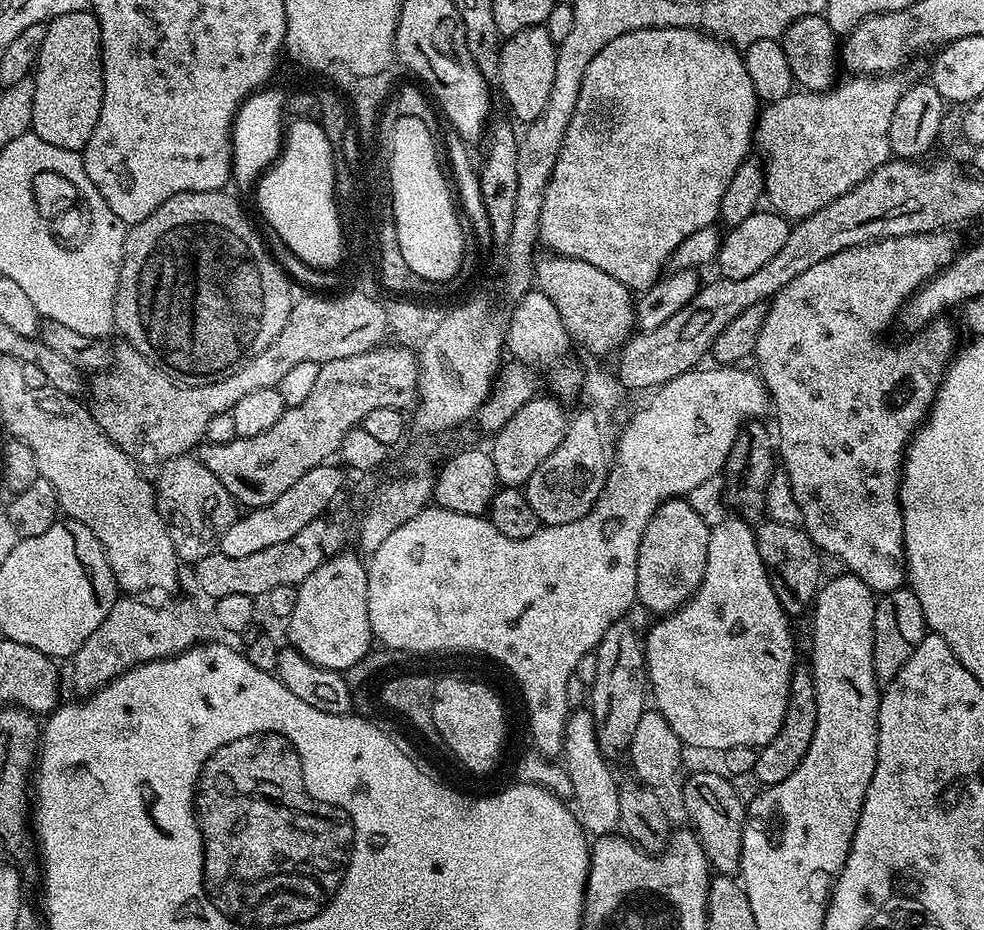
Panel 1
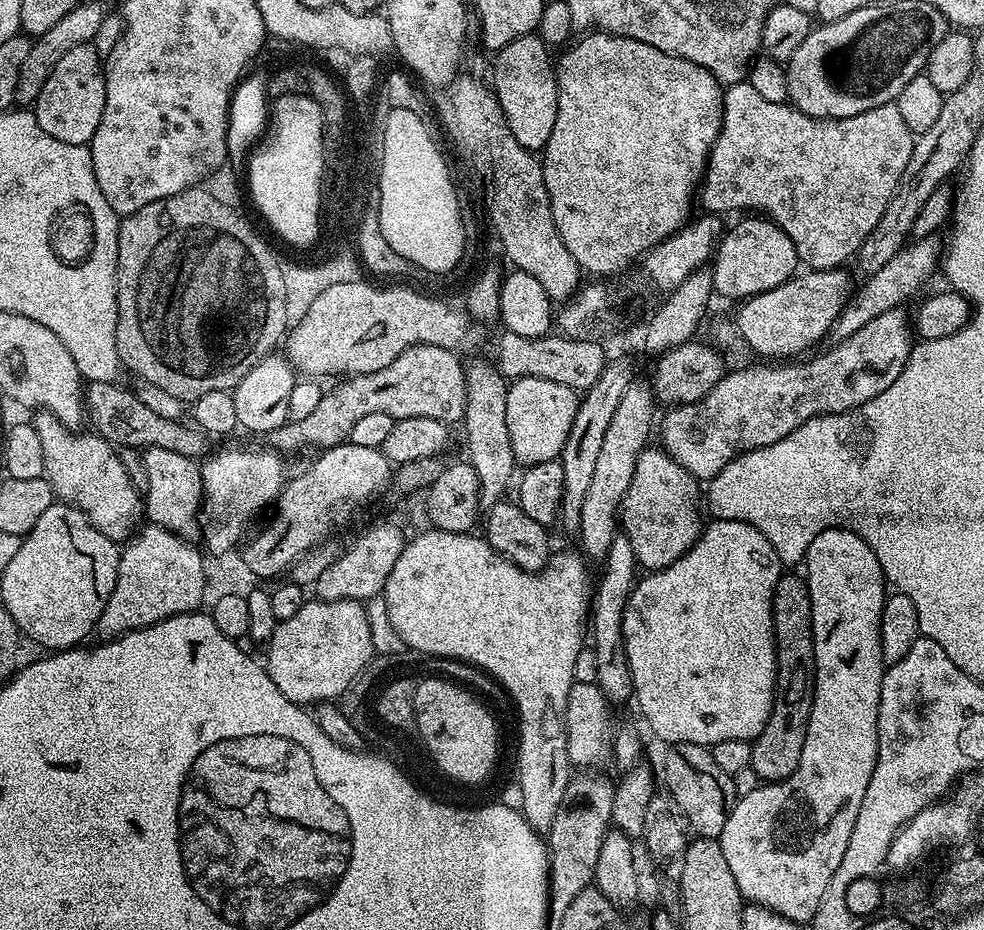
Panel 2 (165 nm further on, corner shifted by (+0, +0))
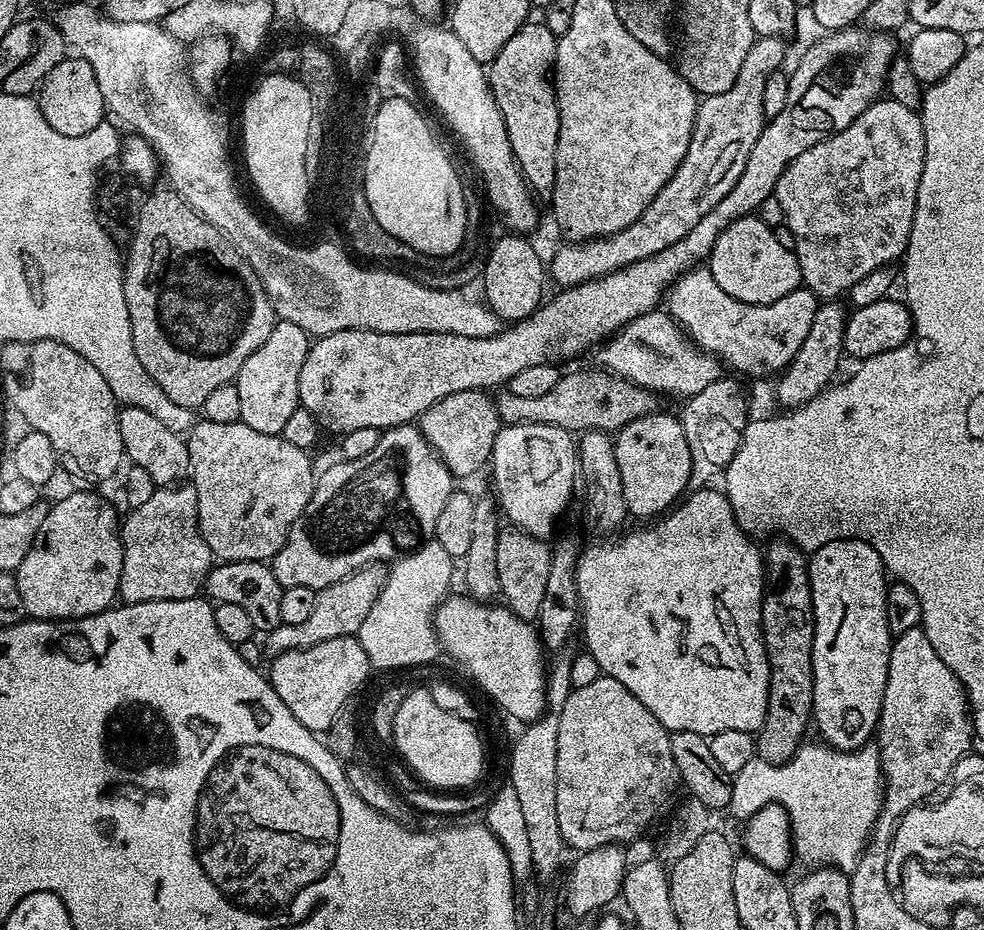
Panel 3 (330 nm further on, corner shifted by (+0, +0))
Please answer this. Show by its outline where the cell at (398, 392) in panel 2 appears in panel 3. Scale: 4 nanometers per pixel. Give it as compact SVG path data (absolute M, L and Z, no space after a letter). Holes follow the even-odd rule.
M607 370L596 372L567 372L561 375L553 388L538 398L522 398L522 394L504 390L495 397L496 409L501 425L505 424L549 424L562 430L579 434L589 428L600 428L603 432L615 434L625 428L634 418L657 411L657 393L634 382L613 376Z

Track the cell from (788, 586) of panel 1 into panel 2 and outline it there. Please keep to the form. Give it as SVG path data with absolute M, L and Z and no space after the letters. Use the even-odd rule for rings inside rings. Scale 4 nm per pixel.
M781 575L772 595L772 629L776 639L776 689L766 726L752 741L752 766L757 781L784 780L798 766L812 709L812 690L816 670L814 634L812 633L812 599L803 575Z

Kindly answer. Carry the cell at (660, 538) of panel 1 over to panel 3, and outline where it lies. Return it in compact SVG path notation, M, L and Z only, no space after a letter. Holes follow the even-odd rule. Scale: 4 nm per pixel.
M657 410L642 418L634 418L634 422L615 433L614 443L618 470L622 470L622 495L633 517L659 517L685 495L691 478L691 458L679 415L671 416Z

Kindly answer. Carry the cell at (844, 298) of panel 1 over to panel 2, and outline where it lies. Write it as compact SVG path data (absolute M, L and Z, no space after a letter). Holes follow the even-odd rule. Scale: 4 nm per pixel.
M843 267L808 270L787 280L774 290L750 296L739 305L740 313L734 323L740 330L745 345L760 358L800 358L807 348L827 337L832 323L838 318L850 297L848 276ZM776 356L776 357L772 357Z

